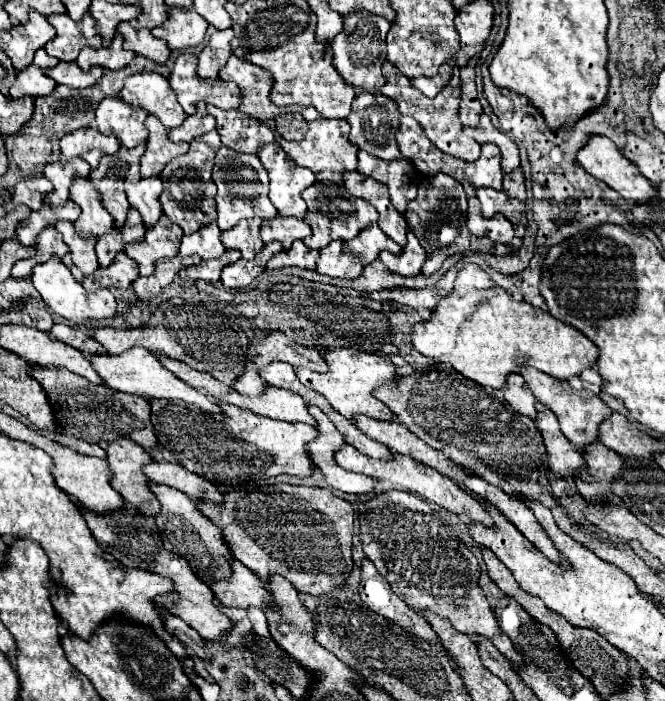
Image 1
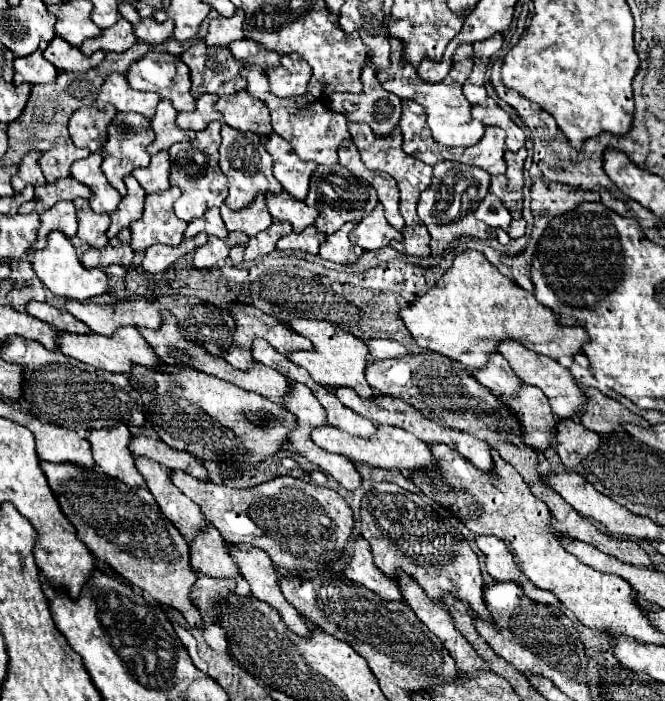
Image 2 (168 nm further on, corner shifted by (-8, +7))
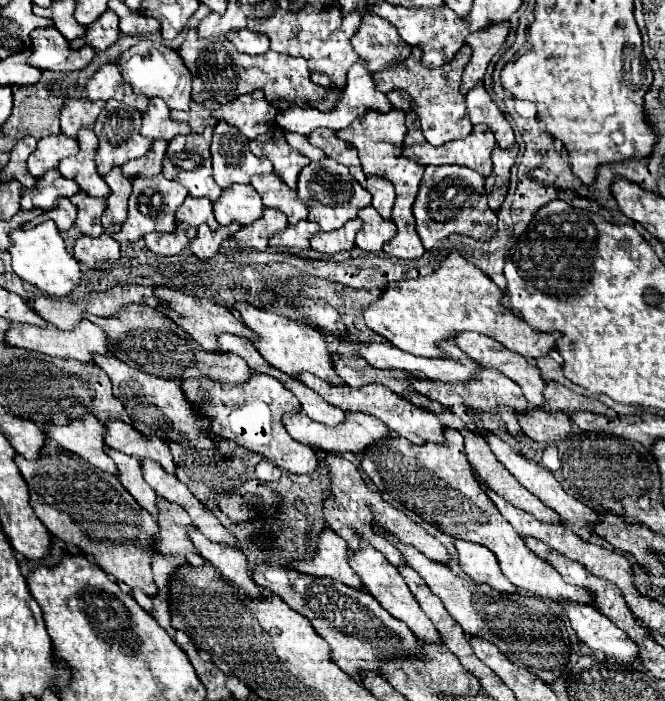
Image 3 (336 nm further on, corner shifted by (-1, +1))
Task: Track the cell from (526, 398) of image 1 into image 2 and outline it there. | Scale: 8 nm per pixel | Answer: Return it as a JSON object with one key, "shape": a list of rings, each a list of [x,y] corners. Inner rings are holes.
{"shape":[[[493,353],[483,369],[465,369],[465,371],[471,377],[475,377],[483,387],[487,387],[503,397],[513,397],[521,383],[519,377],[515,377],[509,363],[499,353]]]}

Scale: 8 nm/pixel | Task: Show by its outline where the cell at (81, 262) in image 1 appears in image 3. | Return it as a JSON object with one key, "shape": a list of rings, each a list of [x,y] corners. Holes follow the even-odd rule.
{"shape":[[[80,191],[78,195],[74,195],[70,201],[78,207],[76,227],[80,229],[80,233],[82,235],[90,235],[94,239],[100,237],[100,233],[102,233],[100,215],[102,215],[106,203],[102,199],[92,199],[92,197],[84,195],[84,191]]]}

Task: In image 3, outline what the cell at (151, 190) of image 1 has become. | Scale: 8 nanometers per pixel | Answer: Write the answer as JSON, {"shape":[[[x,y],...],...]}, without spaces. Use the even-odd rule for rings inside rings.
{"shape":[[[154,143],[152,145],[152,151],[144,157],[144,159],[134,159],[134,161],[128,161],[122,171],[126,177],[134,179],[134,177],[154,177],[162,171],[162,157],[166,153],[166,147],[168,143]]]}

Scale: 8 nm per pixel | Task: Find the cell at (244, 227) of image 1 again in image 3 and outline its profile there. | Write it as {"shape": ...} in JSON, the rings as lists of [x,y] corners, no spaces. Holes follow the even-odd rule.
{"shape":[[[252,185],[232,187],[232,191],[222,191],[220,199],[214,203],[214,217],[224,227],[238,223],[242,227],[258,221],[262,217],[264,205],[260,195]]]}

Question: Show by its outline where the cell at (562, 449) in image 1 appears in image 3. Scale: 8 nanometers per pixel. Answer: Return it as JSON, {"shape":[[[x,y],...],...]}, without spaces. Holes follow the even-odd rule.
{"shape":[[[482,369],[470,383],[468,387],[466,385],[450,385],[450,383],[442,383],[442,381],[414,381],[412,383],[414,389],[422,395],[426,395],[428,399],[434,399],[438,401],[440,405],[444,405],[446,409],[450,409],[456,417],[460,417],[468,429],[472,429],[478,437],[482,437],[482,433],[476,429],[476,421],[474,417],[468,415],[468,409],[474,409],[476,413],[478,411],[488,411],[488,409],[498,409],[498,405],[504,405],[504,407],[510,407],[514,413],[526,413],[528,409],[528,401],[526,397],[522,395],[520,387],[508,379],[506,375],[500,375],[498,371],[492,371],[492,369]]]}

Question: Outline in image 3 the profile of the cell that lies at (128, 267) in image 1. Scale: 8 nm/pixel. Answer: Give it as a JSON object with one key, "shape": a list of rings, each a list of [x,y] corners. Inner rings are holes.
{"shape":[[[106,231],[98,239],[82,235],[74,243],[74,259],[86,267],[108,269],[120,259],[120,243],[116,243]]]}

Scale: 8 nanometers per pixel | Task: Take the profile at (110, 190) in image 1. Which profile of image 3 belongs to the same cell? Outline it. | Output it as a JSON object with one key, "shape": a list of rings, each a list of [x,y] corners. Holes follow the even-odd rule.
{"shape":[[[116,99],[106,101],[106,107],[104,107],[104,111],[100,113],[100,119],[94,125],[94,133],[100,139],[96,165],[98,165],[98,173],[102,177],[106,177],[114,167],[122,167],[130,159],[140,159],[140,157],[148,155],[148,151],[152,147],[152,141],[144,139],[140,135],[140,125],[142,125],[142,115],[136,109],[124,105]]]}

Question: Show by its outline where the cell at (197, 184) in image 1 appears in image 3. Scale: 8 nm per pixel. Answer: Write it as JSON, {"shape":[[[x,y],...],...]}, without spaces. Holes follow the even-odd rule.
{"shape":[[[206,129],[204,133],[196,135],[190,133],[186,137],[176,137],[172,143],[168,143],[168,151],[162,161],[162,173],[166,179],[178,181],[188,189],[192,197],[206,197],[212,203],[218,201],[220,197],[220,187],[216,187],[216,181],[212,179],[212,163],[210,163],[210,141],[212,141],[212,129]]]}

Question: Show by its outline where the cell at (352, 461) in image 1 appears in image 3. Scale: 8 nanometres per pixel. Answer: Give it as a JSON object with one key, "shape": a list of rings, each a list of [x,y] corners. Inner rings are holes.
{"shape":[[[300,413],[298,415],[284,415],[284,427],[290,433],[290,437],[294,437],[298,443],[308,445],[308,447],[316,447],[324,453],[362,453],[370,445],[392,437],[390,427],[380,423],[380,419],[372,419],[372,415],[364,415],[364,413],[348,415],[348,423],[344,423],[344,427],[324,427],[322,423],[316,423]]]}

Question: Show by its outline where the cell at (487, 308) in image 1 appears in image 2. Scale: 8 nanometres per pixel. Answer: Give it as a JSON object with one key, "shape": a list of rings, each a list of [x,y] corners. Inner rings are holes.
{"shape":[[[467,249],[455,257],[445,275],[435,281],[435,287],[419,293],[415,301],[399,311],[399,319],[415,343],[427,351],[441,353],[465,367],[479,369],[487,363],[487,355],[503,339],[517,339],[527,349],[539,355],[559,359],[573,357],[587,343],[587,331],[581,327],[563,327],[555,321],[551,309],[543,309],[533,293],[517,287],[511,279],[499,273],[483,253]]]}

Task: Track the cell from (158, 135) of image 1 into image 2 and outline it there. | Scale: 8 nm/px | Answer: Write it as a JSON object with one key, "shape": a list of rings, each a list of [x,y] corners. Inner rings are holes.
{"shape":[[[161,99],[161,103],[157,105],[155,115],[151,117],[151,129],[155,131],[155,141],[147,147],[147,151],[151,155],[155,155],[161,149],[169,149],[177,141],[187,139],[185,131],[175,125],[175,117],[177,117],[177,111],[173,109],[171,101]]]}

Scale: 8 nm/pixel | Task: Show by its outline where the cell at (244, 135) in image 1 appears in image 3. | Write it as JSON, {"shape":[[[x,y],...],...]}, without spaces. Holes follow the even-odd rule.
{"shape":[[[254,91],[252,95],[240,95],[216,111],[216,119],[238,127],[248,139],[256,139],[258,135],[266,133],[270,125],[274,125],[274,117],[276,109],[266,103],[260,91]]]}

